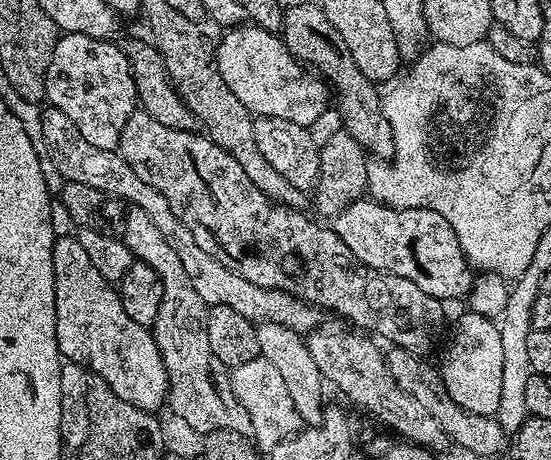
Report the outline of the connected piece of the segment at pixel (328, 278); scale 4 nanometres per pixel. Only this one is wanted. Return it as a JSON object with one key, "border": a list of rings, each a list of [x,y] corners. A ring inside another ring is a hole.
{"border":[[[136,111],[128,123],[124,123],[117,152],[121,160],[126,162],[126,168],[140,175],[148,187],[160,191],[160,195],[168,199],[168,207],[176,219],[180,219],[180,223],[192,231],[196,247],[200,247],[200,251],[208,251],[208,255],[224,263],[228,271],[236,271],[236,275],[248,279],[248,283],[256,283],[256,287],[284,291],[323,311],[331,309],[332,312],[347,317],[354,324],[351,326],[383,342],[391,341],[389,344],[399,349],[426,355],[433,347],[434,340],[446,321],[446,313],[442,310],[445,309],[443,302],[428,295],[428,291],[420,291],[420,287],[416,287],[416,283],[409,279],[400,279],[396,275],[382,273],[360,263],[356,255],[344,247],[333,228],[326,226],[325,229],[324,226],[317,225],[322,223],[313,216],[305,217],[305,212],[287,209],[285,205],[275,205],[264,195],[264,191],[260,191],[260,187],[256,187],[256,183],[252,183],[252,179],[248,179],[248,175],[244,175],[244,167],[240,167],[240,163],[236,163],[228,151],[221,149],[201,132],[164,127],[164,123],[156,123],[152,115]]]}

